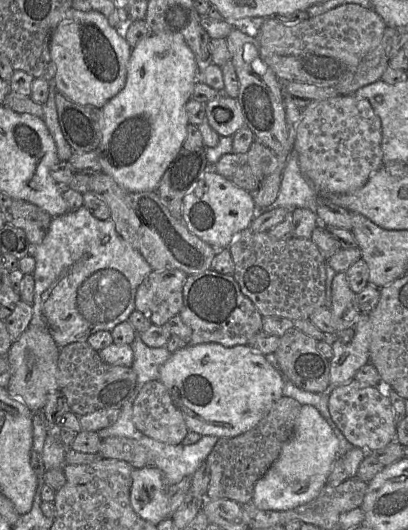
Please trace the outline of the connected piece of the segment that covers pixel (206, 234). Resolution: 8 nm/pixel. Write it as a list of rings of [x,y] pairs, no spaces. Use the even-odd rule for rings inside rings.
[[[209,164],[202,178],[185,195],[182,201],[181,221],[190,233],[214,249],[228,248],[234,239],[248,229],[257,214],[257,207],[250,192],[237,187]]]

